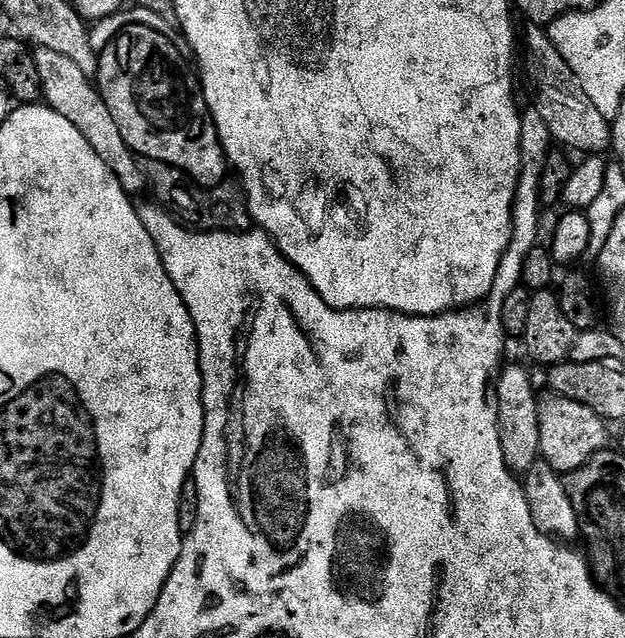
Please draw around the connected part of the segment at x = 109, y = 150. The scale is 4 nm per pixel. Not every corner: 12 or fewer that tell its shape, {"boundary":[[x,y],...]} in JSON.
{"boundary":[[40,48],[44,105],[67,116],[130,196],[146,189],[96,85]]}

